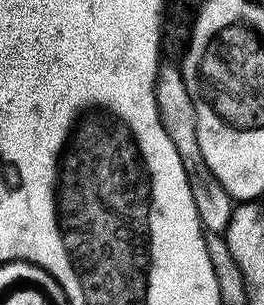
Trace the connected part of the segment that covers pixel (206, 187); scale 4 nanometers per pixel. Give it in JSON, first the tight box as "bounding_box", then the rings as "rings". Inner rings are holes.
{"bounding_box":[155,61,235,233],"rings":[[[164,61],[160,65],[159,75],[155,81],[155,95],[159,115],[165,124],[165,132],[169,132],[169,140],[173,140],[173,148],[177,148],[177,156],[181,156],[181,162],[185,165],[190,191],[197,206],[199,222],[208,233],[224,233],[235,204],[205,164],[205,155],[201,152],[200,141],[197,140],[197,116],[193,112],[193,102],[189,100],[182,69],[176,63],[174,66],[173,63]]]}

